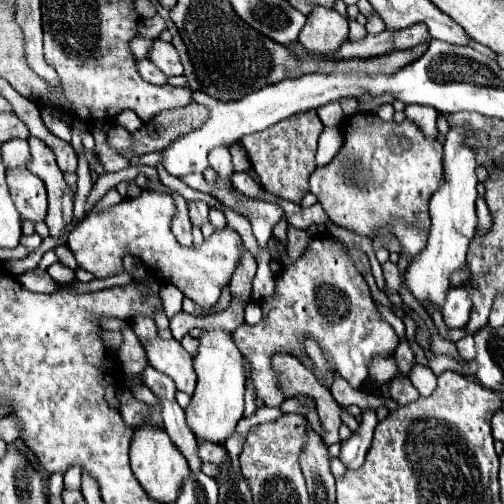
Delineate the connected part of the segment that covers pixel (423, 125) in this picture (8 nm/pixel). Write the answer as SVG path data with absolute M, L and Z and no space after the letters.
M407 105L405 107L407 119L419 125L419 129L425 133L425 137L435 139L437 137L437 111L433 107L423 107L423 105Z

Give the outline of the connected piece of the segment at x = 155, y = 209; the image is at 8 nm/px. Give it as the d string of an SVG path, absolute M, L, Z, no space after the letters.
M143 191L138 197L123 199L120 204L104 212L89 213L68 235L67 246L73 251L81 269L93 273L97 279L119 275L123 273L123 255L131 253L133 257L141 257L141 261L155 274L161 274L161 276L156 276L158 280L175 285L185 297L193 299L201 309L207 309L219 301L221 289L223 285L229 283L241 257L241 237L233 229L225 227L221 231L215 231L199 247L193 247L193 245L183 247L177 243L177 239L171 233L171 219L175 215L175 203L169 193L155 193L155 191Z

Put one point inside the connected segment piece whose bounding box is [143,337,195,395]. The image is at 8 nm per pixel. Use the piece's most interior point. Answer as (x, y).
(166, 355)

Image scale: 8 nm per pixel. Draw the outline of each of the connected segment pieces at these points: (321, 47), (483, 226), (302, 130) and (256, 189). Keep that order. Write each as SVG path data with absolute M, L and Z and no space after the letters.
M317 7L307 17L305 27L299 33L299 43L313 53L335 53L341 43L347 39L347 17L339 15L333 9Z
M483 197L476 199L476 214L478 218L477 229L483 232L488 231L492 226L492 218Z
M305 111L295 117L283 119L273 127L251 133L241 139L241 145L247 151L253 171L257 173L265 191L279 199L287 199L291 203L301 203L305 193L309 191L309 175L315 171L315 151L317 139L323 131L323 123L315 111Z
M233 173L231 183L233 183L233 187L235 187L239 193L243 193L243 195L247 195L247 197L251 197L251 199L265 201L265 197L263 197L263 187L261 187L249 173Z

